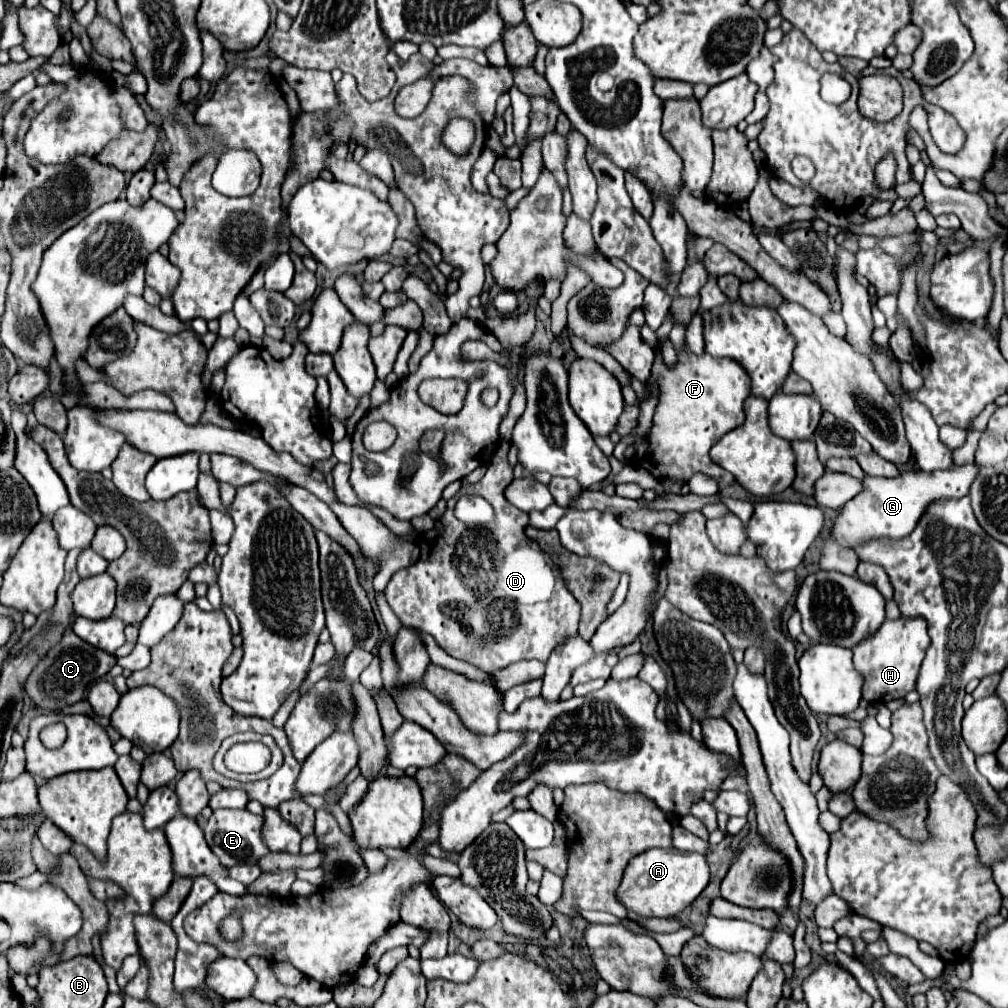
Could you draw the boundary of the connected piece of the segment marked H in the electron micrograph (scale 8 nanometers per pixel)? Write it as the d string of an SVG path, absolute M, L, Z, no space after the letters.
M924 618L886 620L872 638L852 648L854 666L864 678L862 698L868 702L890 702L894 698L904 698L916 686L920 664L924 660L928 646L930 636L926 632Z

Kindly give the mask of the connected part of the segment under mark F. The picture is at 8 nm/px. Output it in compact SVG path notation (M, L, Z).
M684 344L676 352L678 361L674 367L667 366L660 356L654 358L652 372L644 382L646 394L636 400L632 406L624 406L622 416L618 418L616 432L620 436L628 436L638 426L640 404L654 394L654 384L658 390L658 404L652 418L652 428L644 436L640 436L634 446L631 457L632 465L643 467L656 480L672 479L688 482L694 474L702 472L718 480L720 490L734 482L734 476L720 466L716 466L708 452L710 448L730 430L744 422L742 404L750 396L750 378L732 358L714 358L704 352L696 356Z

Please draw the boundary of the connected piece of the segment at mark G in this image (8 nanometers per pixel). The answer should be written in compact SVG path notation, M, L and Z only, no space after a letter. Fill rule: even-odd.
M976 462L964 464L964 466L952 466L948 470L934 470L934 472L922 472L922 470L910 470L902 472L896 478L872 478L864 476L862 490L858 496L854 496L842 512L834 518L830 526L830 534L842 548L856 548L860 544L866 544L874 538L902 538L914 530L926 508L934 502L942 500L958 500L962 496L968 496L972 482L978 476L980 466Z

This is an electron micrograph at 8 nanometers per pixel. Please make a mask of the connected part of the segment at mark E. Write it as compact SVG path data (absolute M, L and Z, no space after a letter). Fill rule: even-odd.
M222 808L214 810L208 822L204 824L204 838L210 850L218 856L218 860L226 866L238 864L256 864L262 854L268 854L266 844L262 842L262 816L252 814L248 808Z

